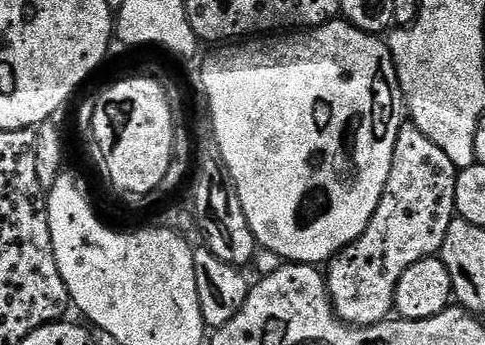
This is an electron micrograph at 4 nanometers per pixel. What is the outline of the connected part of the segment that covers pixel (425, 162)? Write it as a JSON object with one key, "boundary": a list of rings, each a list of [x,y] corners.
{"boundary":[[[412,121],[402,123],[395,141],[391,173],[367,229],[354,243],[333,256],[324,272],[333,308],[344,323],[354,327],[366,327],[390,318],[395,301],[395,285],[399,285],[399,277],[403,277],[403,273],[407,273],[411,265],[440,252],[443,237],[447,237],[447,225],[451,225],[457,210],[455,185],[458,170],[451,157],[447,157],[447,153],[443,153],[443,149],[439,149],[439,145],[435,145],[435,141],[424,135]]]}

